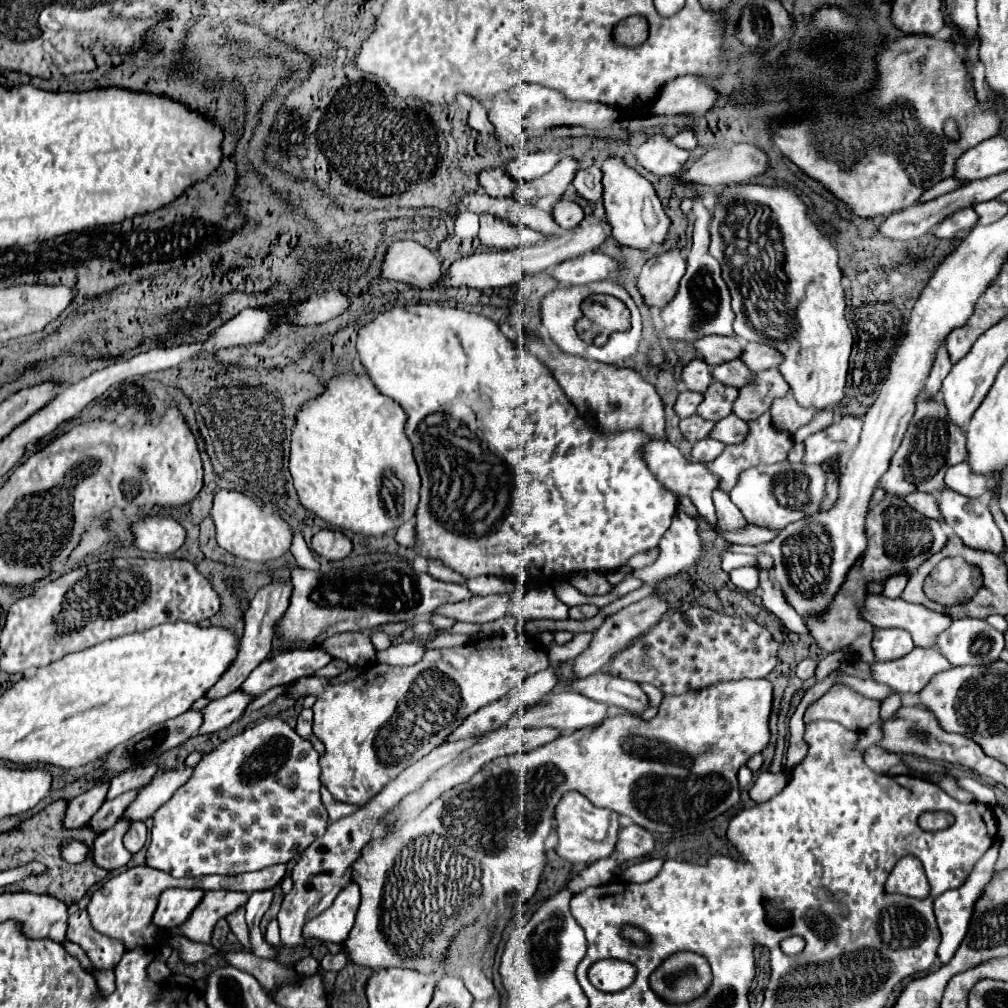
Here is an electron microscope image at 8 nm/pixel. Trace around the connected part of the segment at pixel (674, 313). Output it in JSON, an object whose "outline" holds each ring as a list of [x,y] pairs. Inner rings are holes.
{"outline":[[[694,195],[692,213],[696,217],[696,223],[694,223],[692,249],[688,251],[688,269],[680,281],[676,297],[662,309],[662,321],[666,323],[666,329],[662,333],[662,339],[658,343],[654,343],[648,351],[652,365],[660,365],[664,361],[664,343],[666,341],[690,341],[692,343],[704,335],[728,335],[728,337],[734,335],[732,323],[734,323],[736,315],[732,313],[730,293],[720,275],[720,263],[706,253],[710,241],[700,239],[700,235],[710,235],[708,233],[710,213],[702,203],[702,195]]]}

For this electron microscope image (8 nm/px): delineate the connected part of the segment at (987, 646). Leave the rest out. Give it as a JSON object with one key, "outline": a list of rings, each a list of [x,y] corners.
{"outline":[[[954,619],[952,625],[938,635],[938,651],[954,667],[990,665],[992,661],[998,661],[1002,649],[1004,649],[1004,635],[992,629],[992,625],[988,625],[984,619]]]}

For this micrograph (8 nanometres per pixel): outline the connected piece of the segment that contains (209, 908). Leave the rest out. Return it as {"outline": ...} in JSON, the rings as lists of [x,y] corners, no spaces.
{"outline":[[[206,891],[198,907],[192,911],[192,915],[176,929],[172,929],[174,935],[184,935],[190,941],[202,941],[210,943],[212,929],[220,917],[226,917],[228,913],[236,911],[248,901],[248,893],[240,891]]]}

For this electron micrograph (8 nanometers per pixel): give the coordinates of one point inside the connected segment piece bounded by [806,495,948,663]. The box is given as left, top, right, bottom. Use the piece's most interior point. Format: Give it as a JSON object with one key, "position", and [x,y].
{"position":[899,540]}

